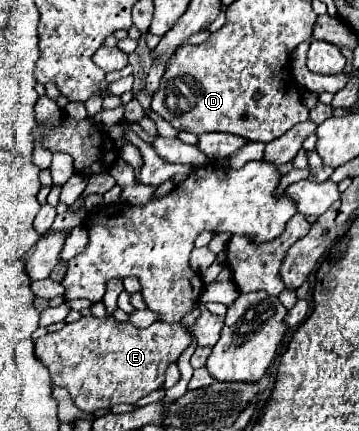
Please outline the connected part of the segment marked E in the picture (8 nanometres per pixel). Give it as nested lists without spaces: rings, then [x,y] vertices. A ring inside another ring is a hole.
[[[89,315],[37,339],[35,355],[49,369],[51,383],[65,387],[81,411],[93,413],[119,403],[137,403],[151,391],[163,387],[167,367],[175,363],[189,345],[191,335],[181,323],[155,321],[139,329],[115,317],[97,319]]]

